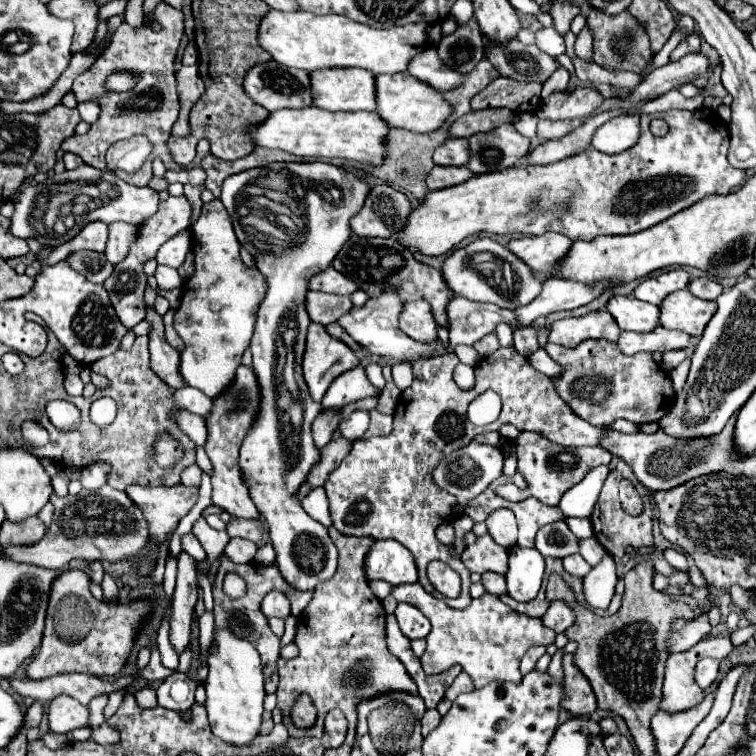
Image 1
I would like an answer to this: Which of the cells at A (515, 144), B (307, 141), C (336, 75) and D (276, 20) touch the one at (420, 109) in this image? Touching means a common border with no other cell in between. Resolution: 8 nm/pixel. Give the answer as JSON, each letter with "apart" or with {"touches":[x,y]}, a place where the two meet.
{"A":"apart","B":{"touches":[383,118]},"C":{"touches":[374,93]},"D":{"touches":[390,73]}}

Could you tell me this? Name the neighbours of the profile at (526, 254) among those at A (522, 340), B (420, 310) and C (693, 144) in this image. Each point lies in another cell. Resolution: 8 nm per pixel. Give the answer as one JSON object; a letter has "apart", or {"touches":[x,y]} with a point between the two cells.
{"A":"apart","B":"apart","C":{"touches":[542,234]}}

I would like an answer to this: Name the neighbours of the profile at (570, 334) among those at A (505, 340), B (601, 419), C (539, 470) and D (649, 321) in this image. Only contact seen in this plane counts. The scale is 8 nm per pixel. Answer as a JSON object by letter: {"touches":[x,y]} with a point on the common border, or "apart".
{"A":"apart","B":{"touches":[582,340]},"C":"apart","D":{"touches":[613,318]}}

